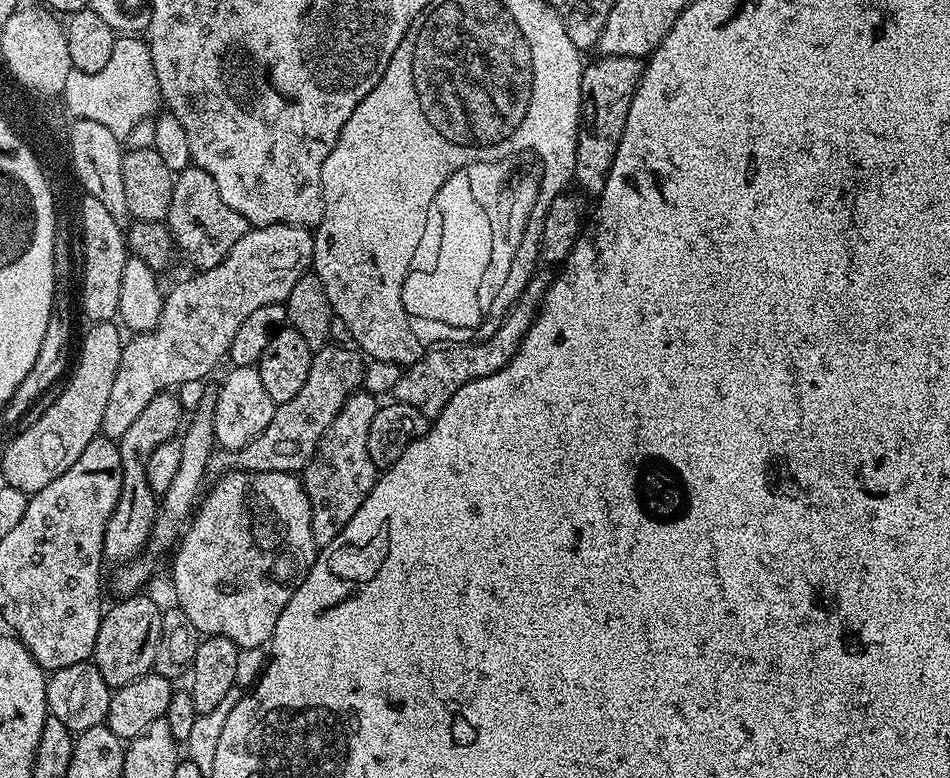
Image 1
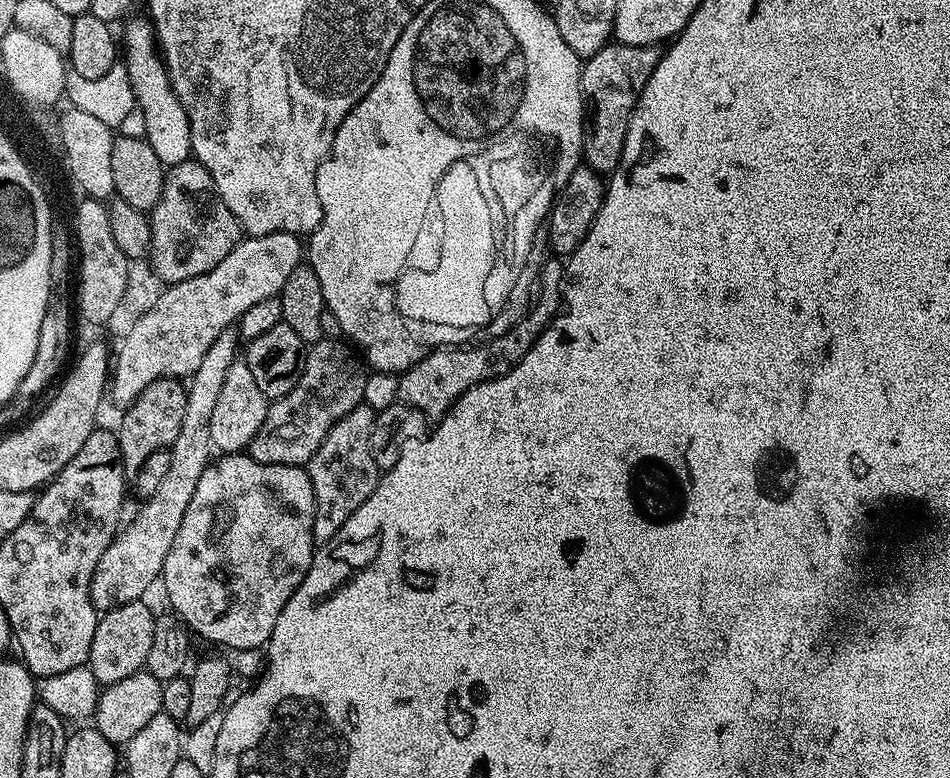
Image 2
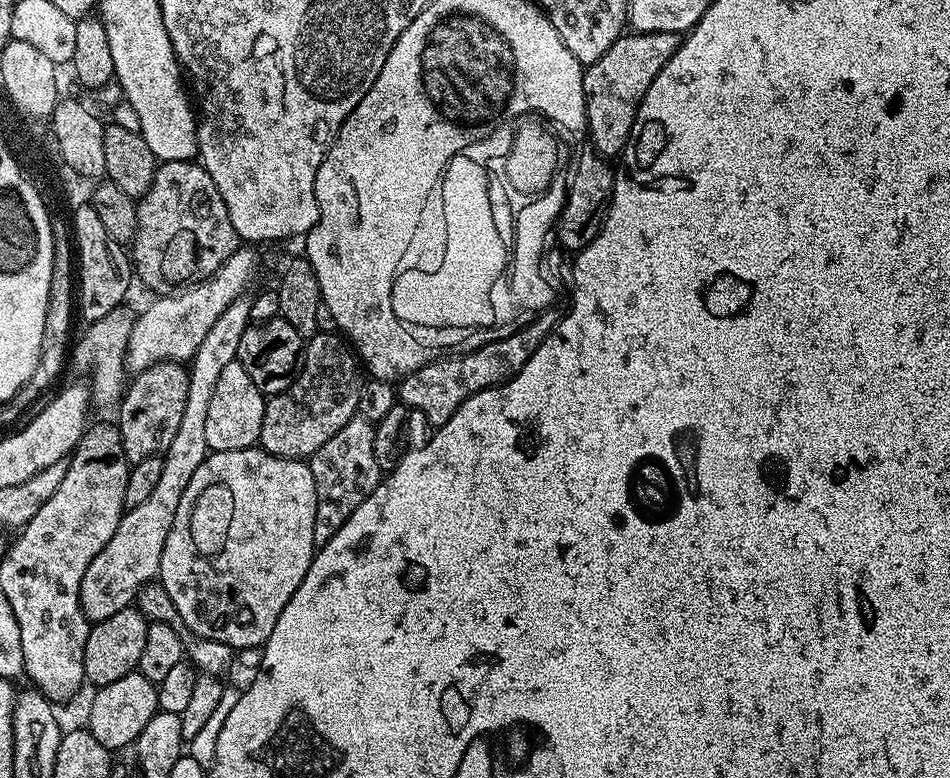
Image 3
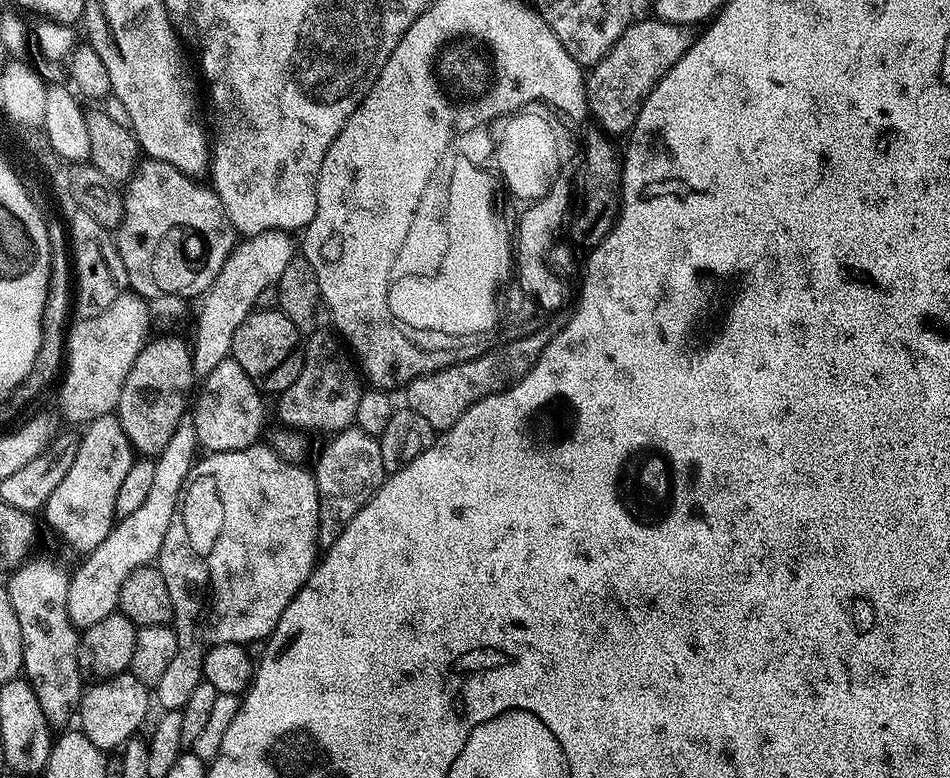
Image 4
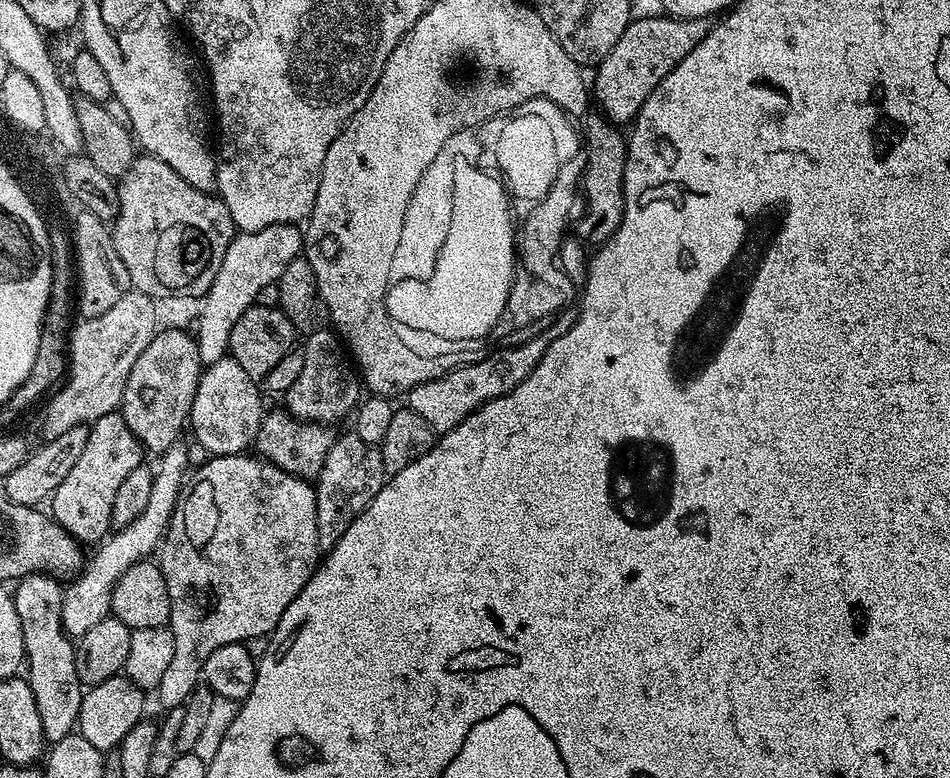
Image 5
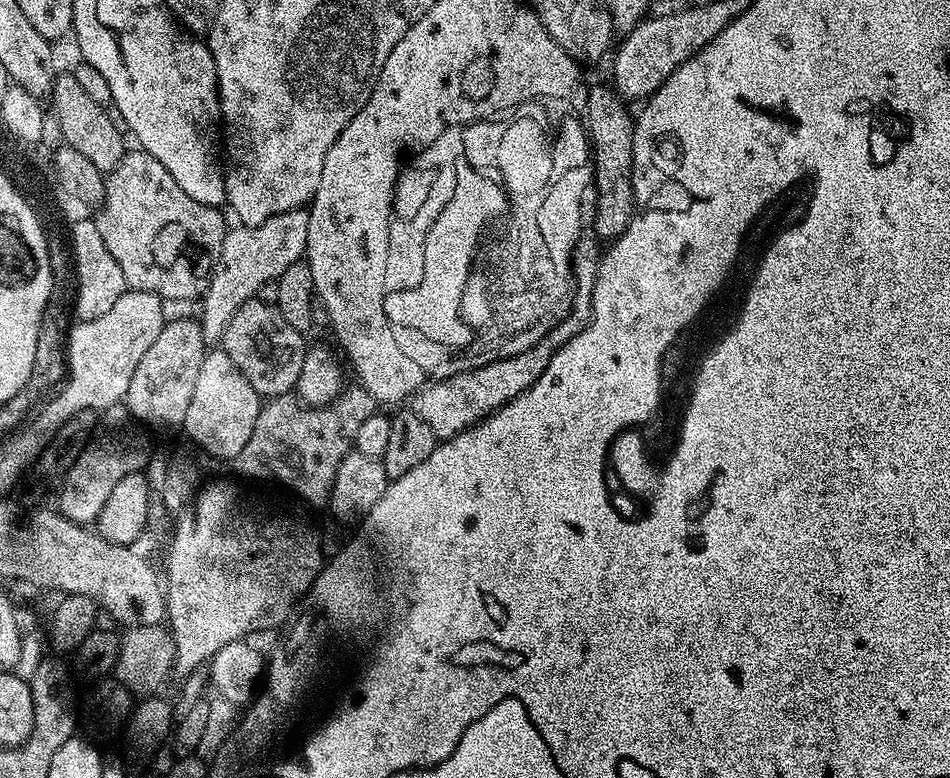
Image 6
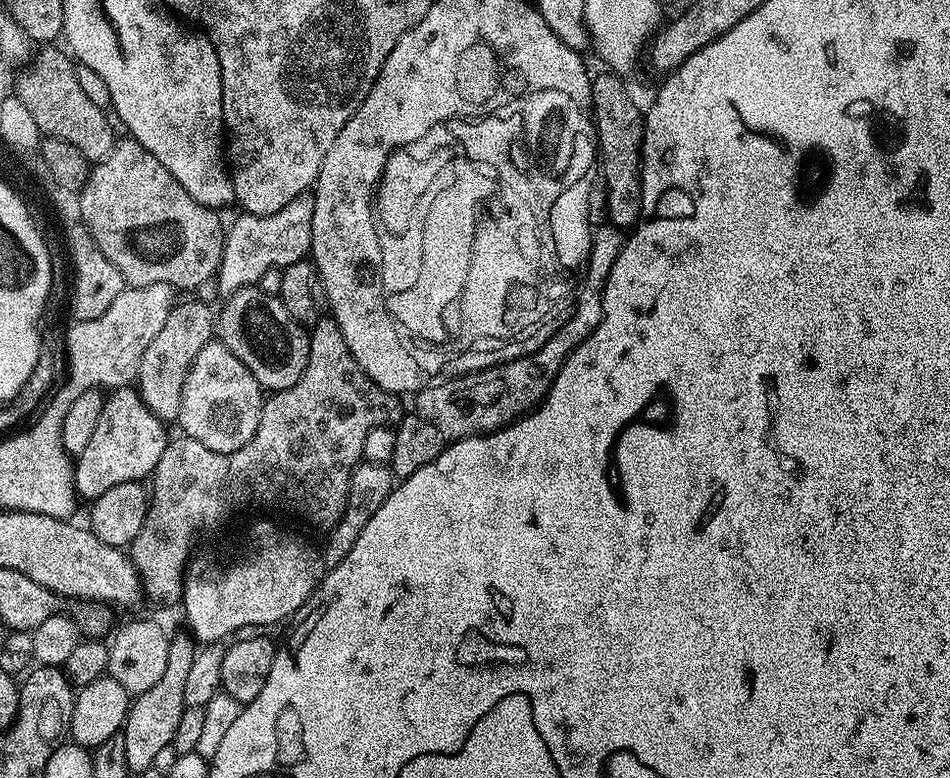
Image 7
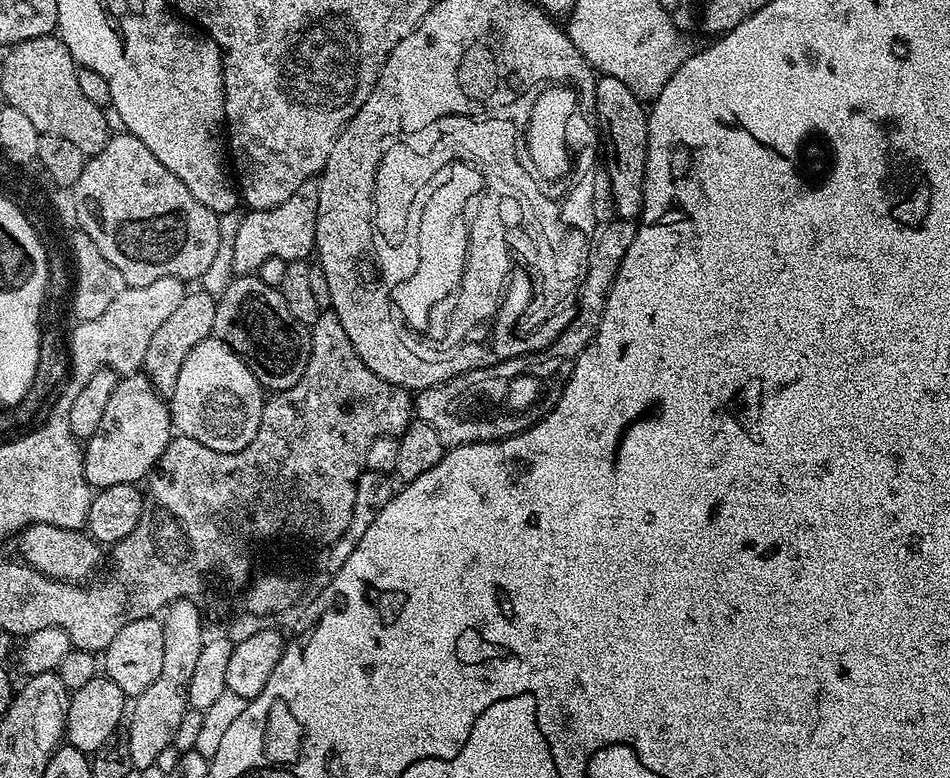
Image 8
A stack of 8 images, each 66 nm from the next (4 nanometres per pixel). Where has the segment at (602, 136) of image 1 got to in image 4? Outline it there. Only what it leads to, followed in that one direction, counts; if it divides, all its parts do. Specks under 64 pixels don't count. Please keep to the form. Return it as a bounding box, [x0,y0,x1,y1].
[584,19,694,137]

